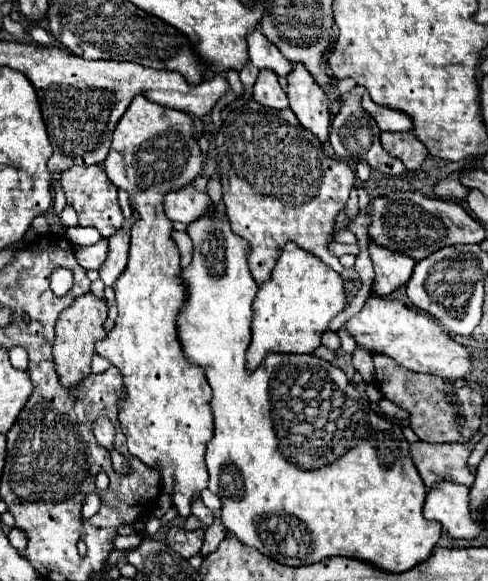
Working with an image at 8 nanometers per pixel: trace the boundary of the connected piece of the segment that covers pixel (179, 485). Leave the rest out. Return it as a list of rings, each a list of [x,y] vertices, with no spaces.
[[[135,97],[113,131],[113,143],[103,165],[111,183],[129,193],[131,207],[139,213],[139,221],[131,229],[129,263],[113,283],[119,317],[115,327],[109,331],[109,337],[99,341],[97,353],[109,359],[109,363],[123,375],[125,397],[119,403],[119,421],[127,437],[129,453],[141,459],[147,467],[151,465],[151,469],[159,469],[161,493],[171,497],[181,517],[189,517],[193,493],[203,491],[209,481],[205,467],[205,445],[213,437],[213,413],[209,407],[211,387],[199,367],[187,365],[175,333],[175,317],[187,295],[185,285],[179,279],[179,249],[171,241],[173,225],[163,211],[163,197],[171,189],[189,185],[203,169],[203,155],[193,133],[193,119],[183,111],[161,107],[147,97]]]

